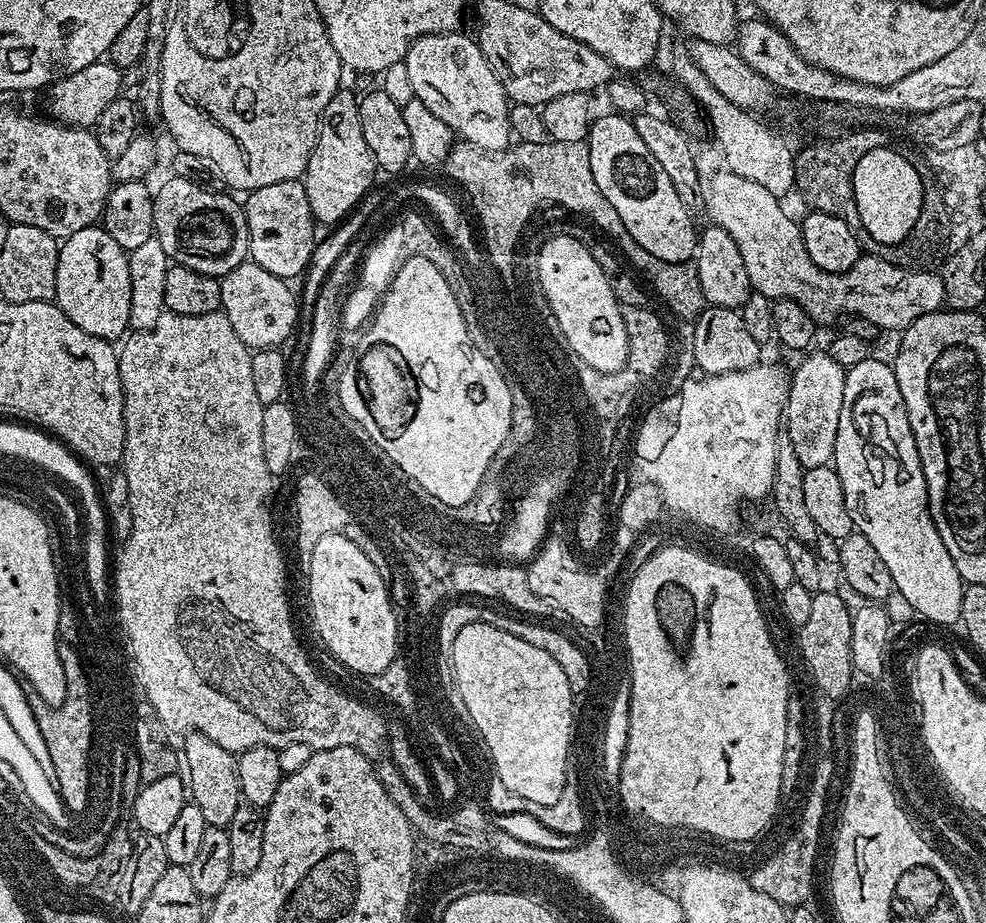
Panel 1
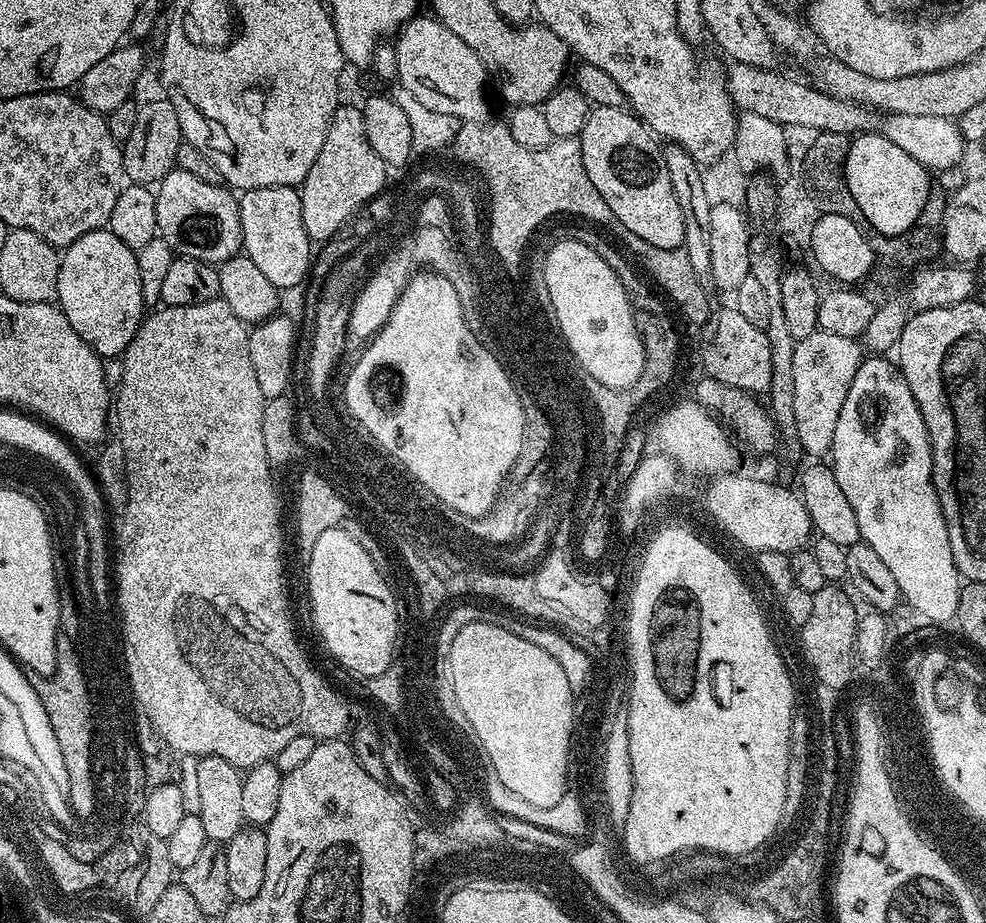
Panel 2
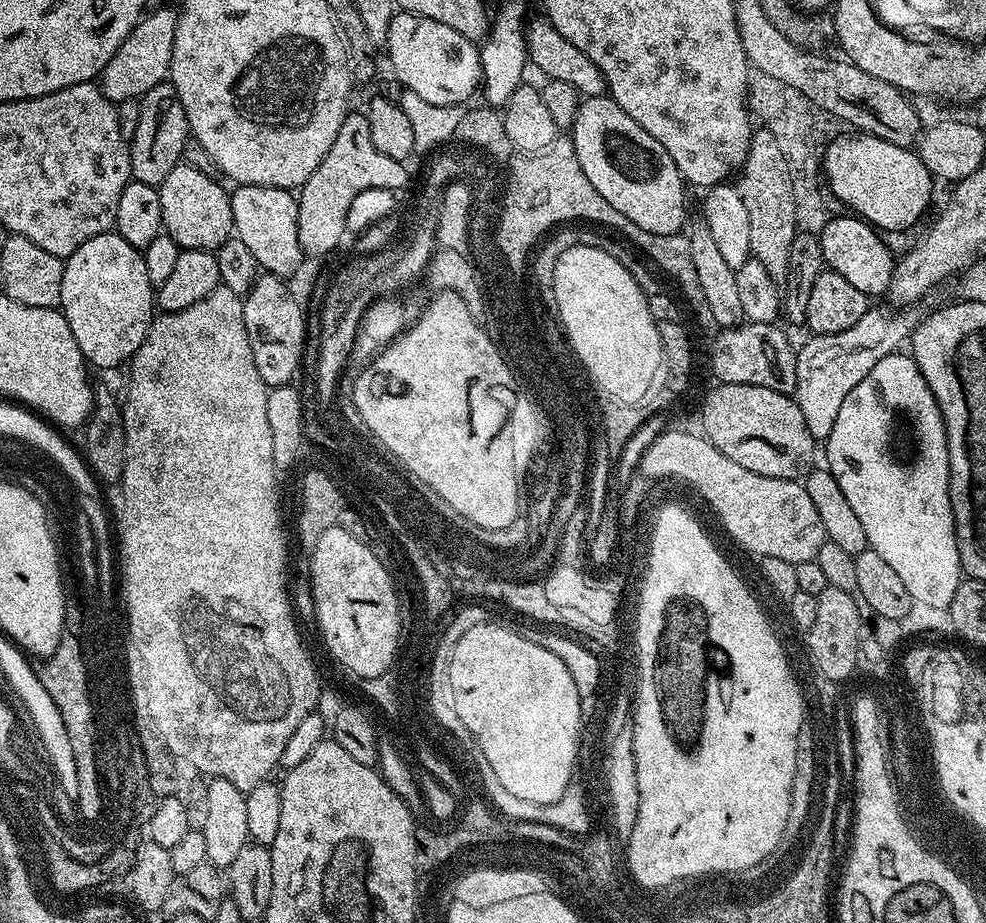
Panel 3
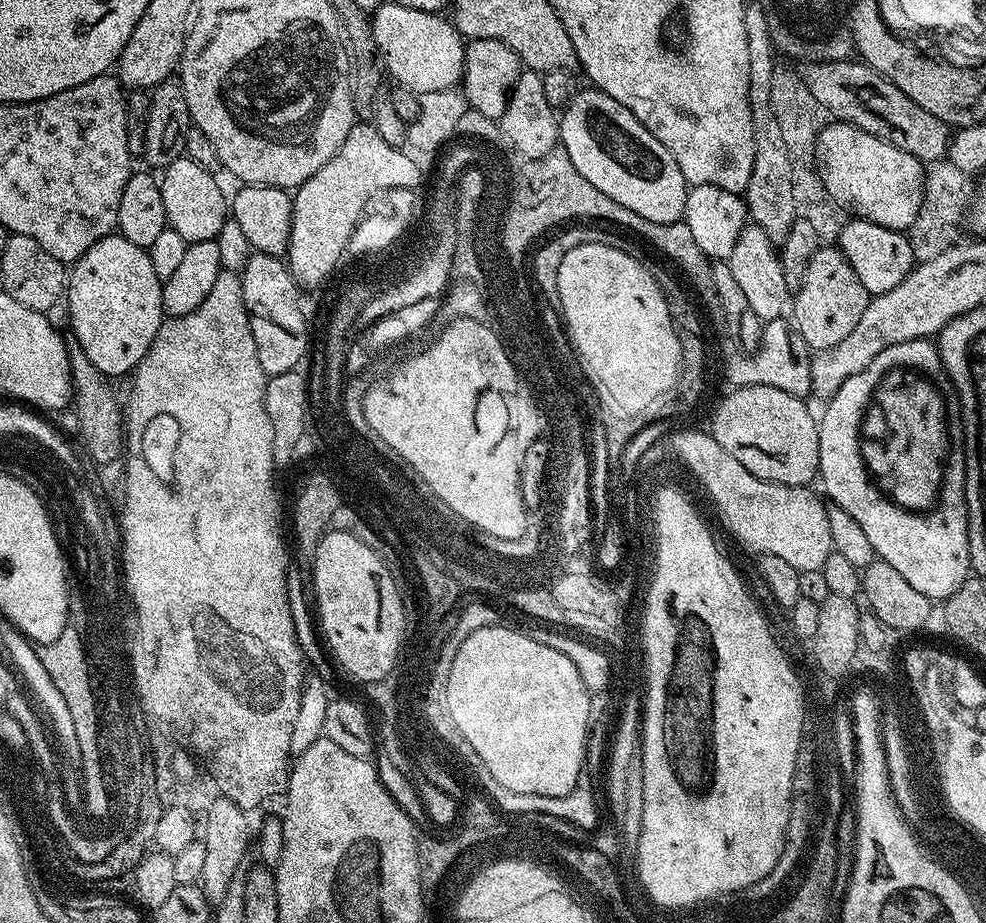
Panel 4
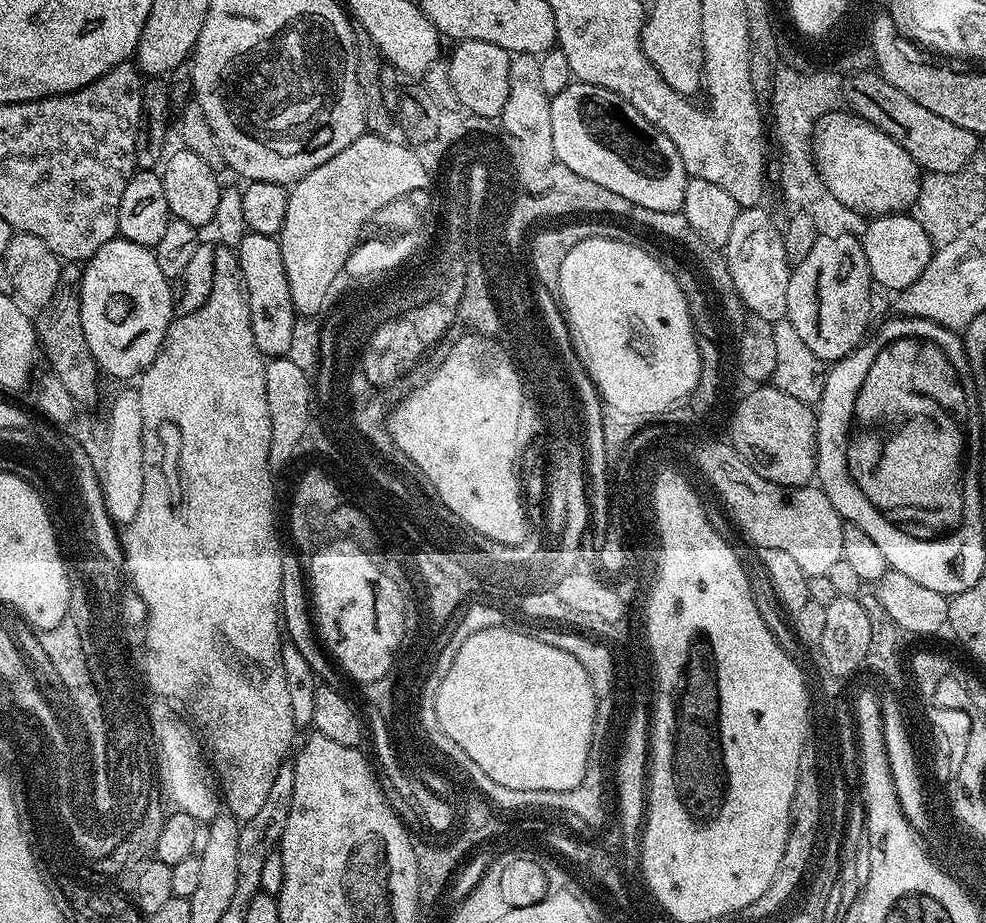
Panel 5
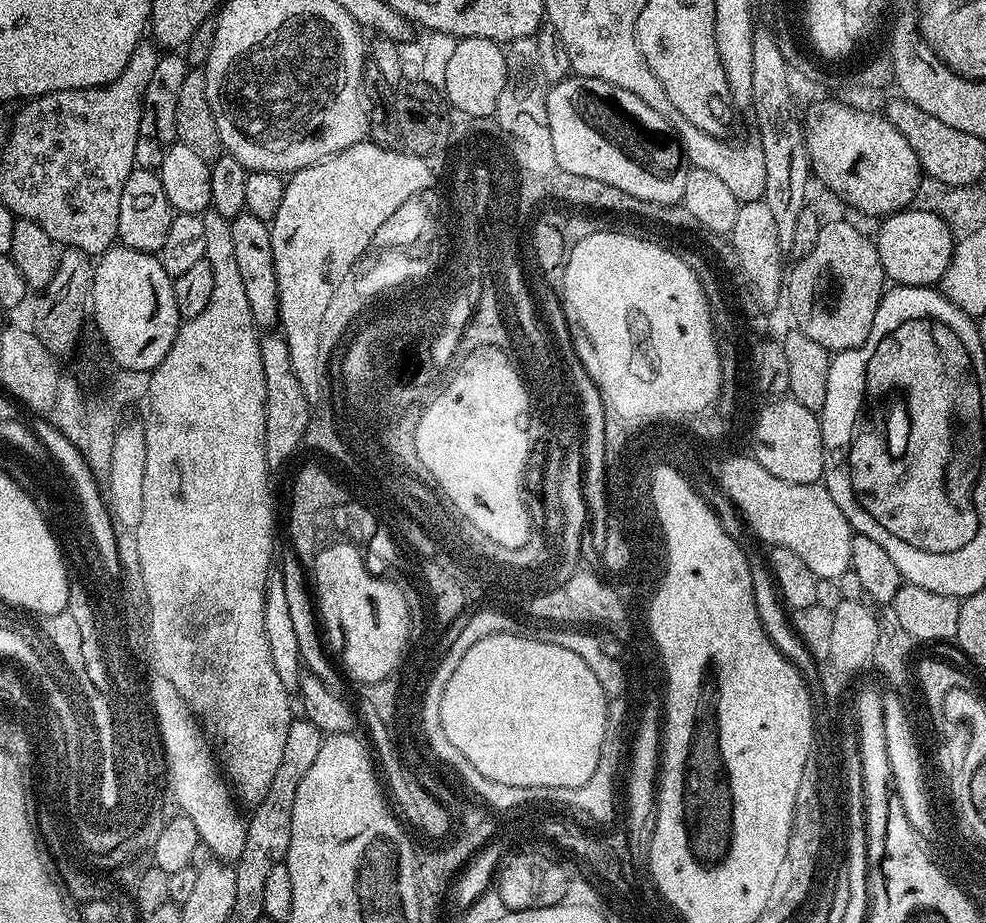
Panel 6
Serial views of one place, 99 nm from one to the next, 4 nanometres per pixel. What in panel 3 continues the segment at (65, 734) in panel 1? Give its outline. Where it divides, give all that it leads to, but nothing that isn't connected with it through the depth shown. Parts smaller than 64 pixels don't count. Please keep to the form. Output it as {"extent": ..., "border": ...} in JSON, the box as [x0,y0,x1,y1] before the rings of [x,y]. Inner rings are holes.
{"extent":[35,636,100,816],"border":[[[62,636],[58,650],[41,659],[35,665],[35,670],[38,682],[46,686],[46,694],[54,698],[54,706],[58,706],[58,714],[62,714],[66,734],[72,741],[72,748],[76,748],[76,764],[82,766],[80,808],[84,808],[89,816],[96,816],[96,804],[100,804],[100,796],[96,796],[96,772],[92,772],[92,712],[88,712],[88,696],[84,696],[84,668],[80,668],[80,652],[76,652],[76,640]]]}

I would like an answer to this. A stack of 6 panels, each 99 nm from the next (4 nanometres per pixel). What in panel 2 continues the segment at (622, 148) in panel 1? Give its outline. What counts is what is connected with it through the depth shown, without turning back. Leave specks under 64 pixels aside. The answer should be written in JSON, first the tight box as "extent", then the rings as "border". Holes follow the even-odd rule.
{"extent":[578,107,686,249],"border":[[[593,107],[578,139],[582,162],[588,164],[587,172],[591,172],[595,181],[594,190],[607,196],[606,206],[615,208],[620,221],[624,220],[644,239],[661,244],[665,249],[683,248],[686,226],[666,170],[664,154],[657,137],[640,121],[640,117],[627,107]]]}

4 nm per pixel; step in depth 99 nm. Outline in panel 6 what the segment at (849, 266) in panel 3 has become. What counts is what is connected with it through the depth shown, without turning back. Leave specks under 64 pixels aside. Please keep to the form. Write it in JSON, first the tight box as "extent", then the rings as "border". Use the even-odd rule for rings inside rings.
{"extent":[874,206,954,288],"border":[[[909,206],[903,212],[895,212],[894,215],[885,216],[880,220],[880,231],[876,233],[874,243],[884,275],[893,285],[930,288],[939,285],[940,279],[946,274],[946,266],[950,266],[954,233],[938,214],[917,206]]]}

